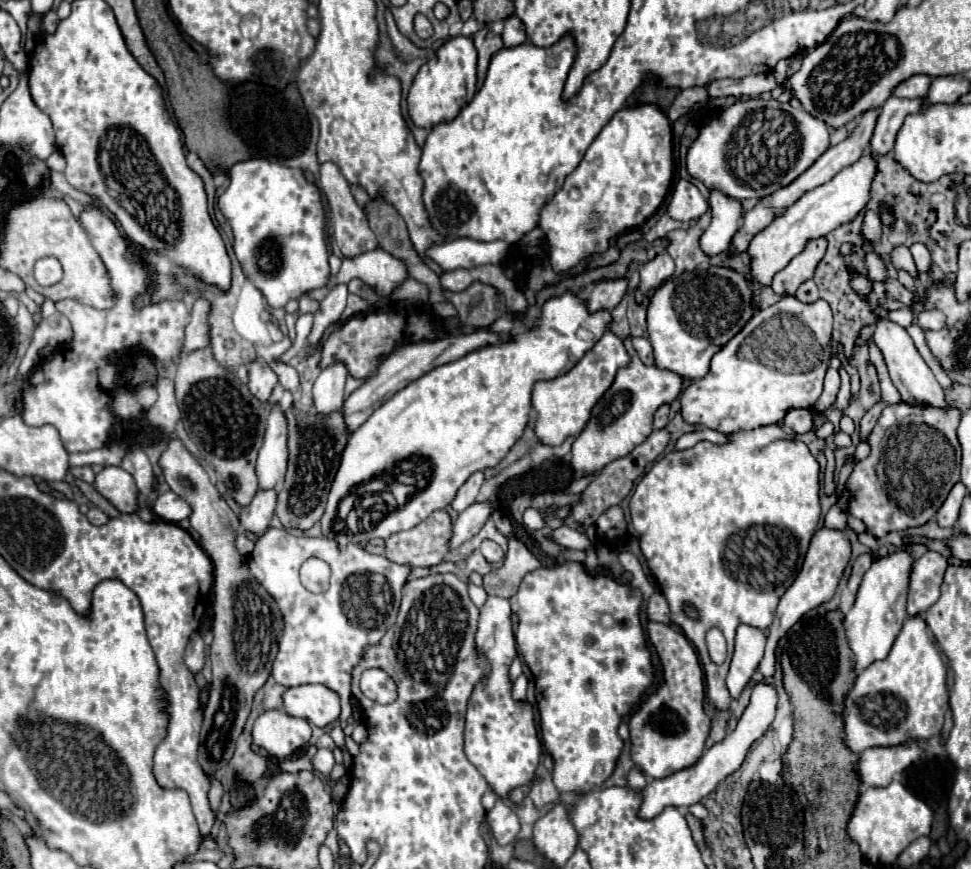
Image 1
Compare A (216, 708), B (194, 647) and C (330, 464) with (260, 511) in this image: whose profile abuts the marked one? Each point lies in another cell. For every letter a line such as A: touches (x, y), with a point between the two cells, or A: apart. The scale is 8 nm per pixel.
A: touches (238, 522)
B: apart
C: touches (276, 503)

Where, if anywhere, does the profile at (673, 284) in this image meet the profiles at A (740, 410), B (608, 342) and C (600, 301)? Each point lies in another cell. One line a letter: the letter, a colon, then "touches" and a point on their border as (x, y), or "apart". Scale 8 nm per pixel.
A: touches (722, 347)
B: apart
C: apart

